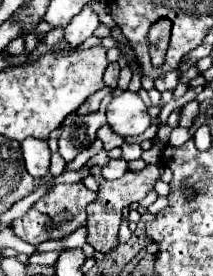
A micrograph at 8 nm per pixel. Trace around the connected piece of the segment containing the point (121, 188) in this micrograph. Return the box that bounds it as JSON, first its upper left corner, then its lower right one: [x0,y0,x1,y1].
[86,165,160,253]

